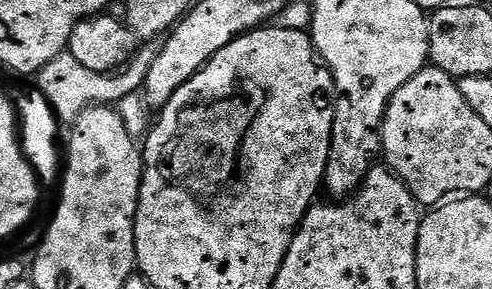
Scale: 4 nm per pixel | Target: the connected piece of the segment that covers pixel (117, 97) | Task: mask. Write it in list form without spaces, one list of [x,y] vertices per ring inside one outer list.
[[[141,47],[137,49],[136,56],[123,71],[117,71],[111,75],[106,73],[95,73],[86,71],[78,59],[65,51],[51,61],[45,69],[38,74],[38,88],[52,105],[52,112],[56,114],[61,122],[74,123],[91,105],[107,105],[120,102],[123,97],[131,93],[140,93],[146,75],[154,63],[157,50],[152,47]]]

